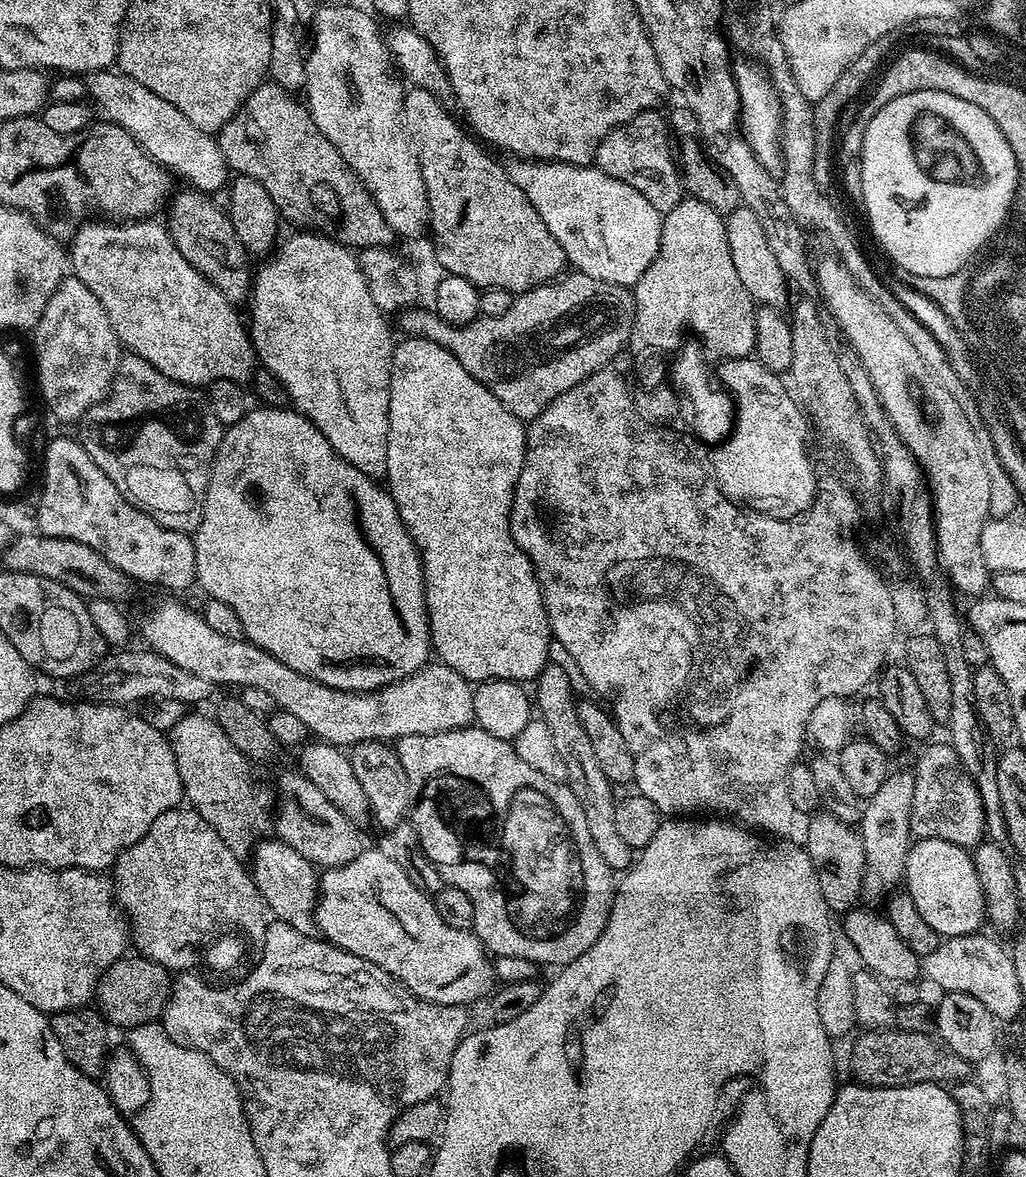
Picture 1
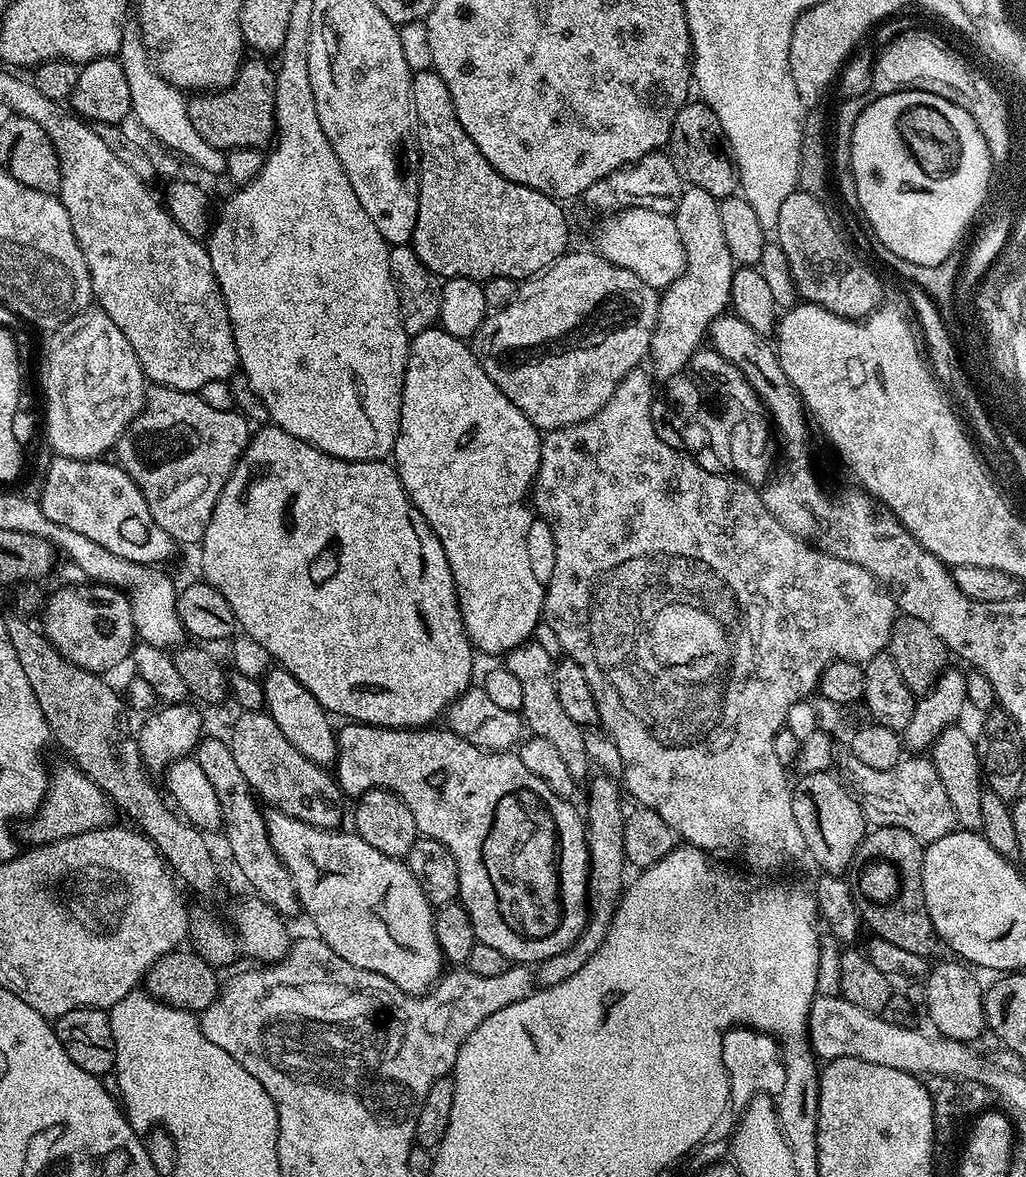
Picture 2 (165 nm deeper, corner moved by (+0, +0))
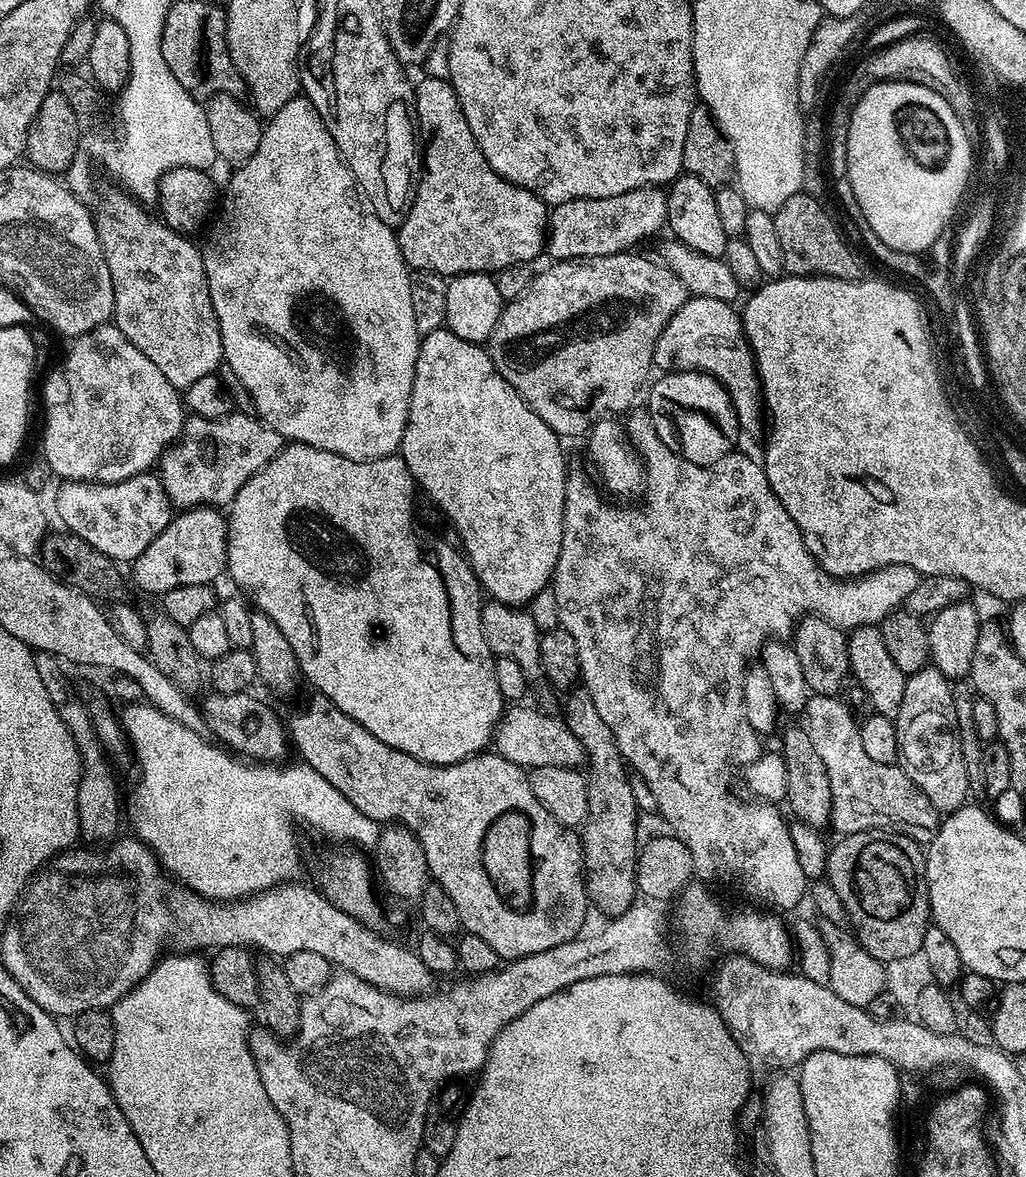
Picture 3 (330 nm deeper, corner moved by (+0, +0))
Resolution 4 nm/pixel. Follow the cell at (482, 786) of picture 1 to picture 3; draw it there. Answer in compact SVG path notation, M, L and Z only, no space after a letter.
M312 694L308 705L301 712L294 713L292 721L289 719L286 727L291 747L295 751L296 748L300 751L299 759L314 770L318 770L318 774L322 774L322 778L326 778L326 782L330 782L334 790L342 790L342 794L346 794L346 798L350 798L350 802L354 802L354 806L358 806L358 810L362 810L366 818L377 822L399 822L416 834L422 842L422 850L426 850L428 875L435 883L442 886L442 890L446 890L446 894L450 894L454 902L454 910L458 910L461 929L478 938L483 938L494 949L494 954L500 956L501 961L511 962L526 958L530 954L542 954L542 950L562 946L562 942L570 942L581 935L583 928L580 927L583 926L588 912L590 913L588 891L584 889L584 845L581 837L573 829L566 828L562 822L558 822L558 818L554 818L554 814L550 814L550 810L546 810L546 806L542 806L542 802L534 798L532 782L525 769L502 758L492 750L468 756L465 760L459 760L453 764L427 764L410 754L402 754L402 750L394 750L394 746L386 746L386 742L374 738L374 734L370 734L366 726L342 714L342 710L338 710L338 706L330 702L330 698L319 694Z

